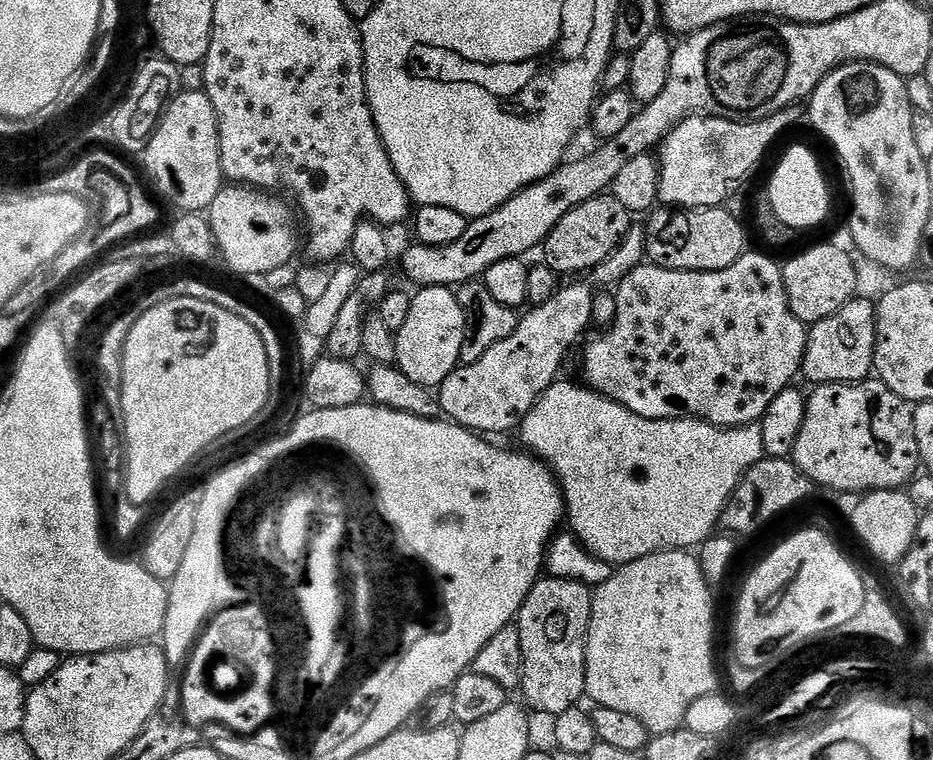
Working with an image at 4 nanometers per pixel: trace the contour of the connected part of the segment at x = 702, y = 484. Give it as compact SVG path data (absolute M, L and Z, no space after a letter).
M565 378L557 379L555 384L550 385L538 398L538 402L528 411L526 418L518 429L518 435L524 439L523 447L531 455L542 458L544 463L556 473L556 479L560 482L560 490L564 494L564 506L566 509L567 523L572 523L570 532L584 545L585 551L592 553L606 563L619 566L629 564L638 558L646 558L646 554L666 552L669 550L692 550L704 543L709 536L717 531L720 516L724 508L731 500L733 492L744 479L744 473L762 459L765 459L764 447L762 446L762 430L759 423L744 424L741 428L720 428L717 424L707 424L705 420L685 418L682 420L651 420L642 418L626 406L614 402L610 398L592 391L587 386L579 383L571 384Z

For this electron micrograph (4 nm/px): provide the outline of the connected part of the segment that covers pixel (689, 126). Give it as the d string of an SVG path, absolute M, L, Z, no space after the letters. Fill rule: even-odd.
M795 111L779 112L767 116L764 120L745 122L742 120L727 120L711 114L693 114L687 116L676 129L665 136L658 148L658 163L660 166L660 199L659 203L671 206L676 210L685 208L718 208L727 201L732 188L747 172L756 168L756 163L768 152L768 147L779 138L795 122Z

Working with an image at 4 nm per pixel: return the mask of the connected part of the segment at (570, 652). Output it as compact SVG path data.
M541 578L530 590L526 602L520 607L518 627L522 638L522 693L523 703L532 712L545 712L556 717L566 710L577 707L585 695L586 642L592 613L593 589L586 584L572 580Z

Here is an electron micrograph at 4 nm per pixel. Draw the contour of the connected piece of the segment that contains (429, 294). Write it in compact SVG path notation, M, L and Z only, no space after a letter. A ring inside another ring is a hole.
M451 287L420 288L413 295L410 306L410 318L396 332L395 367L410 378L433 390L439 389L450 373L460 364L460 355L464 345L464 334L468 323L460 305L459 295Z

